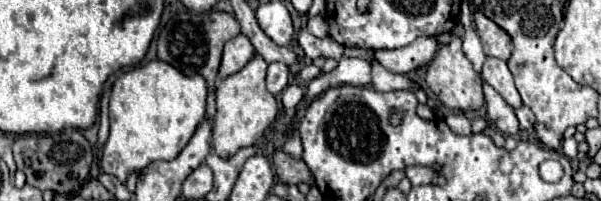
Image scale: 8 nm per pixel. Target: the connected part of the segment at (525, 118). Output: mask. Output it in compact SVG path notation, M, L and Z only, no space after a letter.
M527 106L517 108L517 110L515 110L515 116L517 116L517 120L519 120L519 128L521 128L521 130L531 130L531 128L533 128L535 116L533 116L533 112L531 112Z

